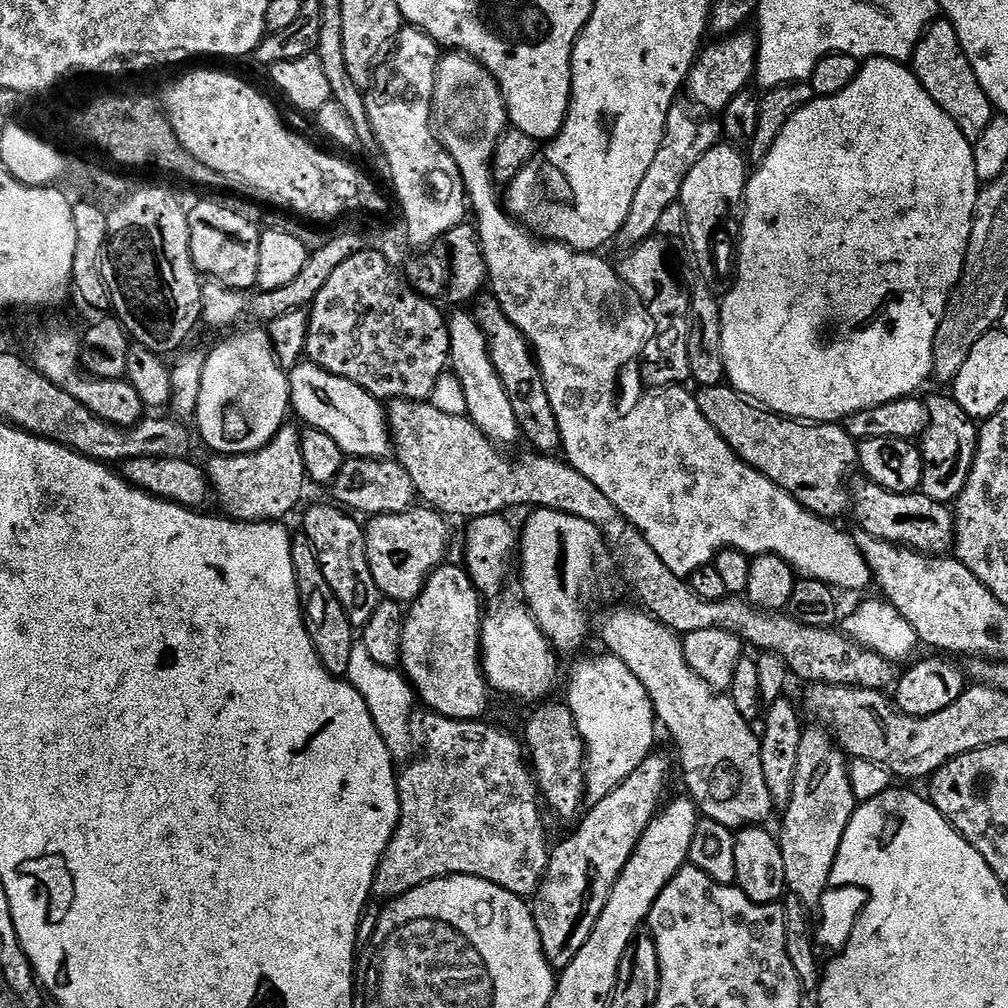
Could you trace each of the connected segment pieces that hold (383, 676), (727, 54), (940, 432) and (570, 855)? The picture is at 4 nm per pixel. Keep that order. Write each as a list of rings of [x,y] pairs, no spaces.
[[[357,642],[353,644],[350,650],[350,670],[346,679],[349,684],[354,686],[354,690],[358,690],[358,694],[362,694],[362,698],[370,710],[370,718],[374,718],[374,726],[378,726],[378,734],[382,734],[382,742],[386,742],[386,746],[391,750],[393,757],[400,762],[407,761],[413,755],[412,700],[414,704],[414,693],[407,676],[404,675],[399,667],[387,668],[386,666],[381,666],[378,662],[374,662],[374,658],[370,658],[364,643]]]
[[[737,30],[717,39],[720,41],[713,48],[705,47],[696,57],[686,81],[686,96],[688,92],[689,98],[693,100],[691,103],[701,113],[723,113],[724,108],[736,97],[737,92],[745,91],[753,83],[760,42],[755,31],[744,31],[748,30]]]
[[[948,394],[932,396],[926,400],[928,407],[928,425],[925,426],[918,440],[922,454],[924,473],[919,491],[934,498],[934,502],[951,505],[962,494],[966,478],[972,469],[976,443],[980,437],[977,421],[958,406],[958,402]]]
[[[648,756],[626,782],[579,817],[576,832],[551,849],[548,869],[531,909],[542,938],[542,950],[554,970],[570,966],[574,954],[586,946],[586,938],[590,938],[590,930],[594,930],[594,922],[598,922],[598,914],[602,914],[602,906],[606,906],[614,882],[618,882],[626,862],[630,862],[642,834],[665,799],[664,787],[668,784],[671,768],[674,768],[673,761],[671,764],[666,757]]]

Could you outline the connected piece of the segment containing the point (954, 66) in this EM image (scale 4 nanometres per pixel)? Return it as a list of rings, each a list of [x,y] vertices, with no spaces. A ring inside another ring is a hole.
[[[937,18],[928,25],[914,50],[910,67],[918,82],[922,82],[926,94],[954,118],[954,126],[962,130],[967,140],[976,141],[982,130],[990,126],[994,115],[992,99],[986,90],[982,90],[982,82],[978,82],[978,74],[974,74],[974,66],[970,66],[970,58],[966,58],[962,42],[948,19]]]

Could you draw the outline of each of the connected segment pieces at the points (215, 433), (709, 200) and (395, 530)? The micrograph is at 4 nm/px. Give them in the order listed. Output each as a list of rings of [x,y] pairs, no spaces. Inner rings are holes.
[[[265,329],[248,330],[232,336],[205,355],[195,419],[198,422],[197,433],[199,437],[201,434],[209,451],[217,455],[232,456],[235,453],[252,453],[265,448],[289,419],[290,407],[287,371],[277,359]]]
[[[721,142],[715,144],[698,162],[694,162],[694,170],[686,174],[686,182],[682,182],[678,203],[684,211],[686,240],[692,243],[692,252],[702,267],[712,264],[712,239],[720,228],[720,223],[728,216],[732,207],[739,205],[744,198],[744,188],[748,185],[750,175],[749,161],[735,144]],[[748,163],[748,164],[747,164]]]
[[[413,506],[406,512],[398,514],[382,514],[371,517],[364,528],[364,545],[366,546],[366,558],[370,562],[370,574],[378,586],[381,597],[397,602],[411,602],[418,598],[418,594],[424,589],[424,583],[433,568],[439,568],[445,563],[448,552],[448,524],[441,513],[435,508],[427,506]]]

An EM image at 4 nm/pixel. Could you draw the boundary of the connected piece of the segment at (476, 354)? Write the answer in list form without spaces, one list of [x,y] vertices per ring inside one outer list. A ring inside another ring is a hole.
[[[456,310],[453,316],[447,317],[446,323],[450,334],[450,368],[456,373],[458,382],[462,382],[462,391],[466,393],[467,417],[490,438],[497,446],[512,444],[521,439],[518,418],[514,418],[514,406],[510,406],[510,394],[498,378],[498,370],[490,360],[488,337],[482,334],[475,315],[468,310]]]

